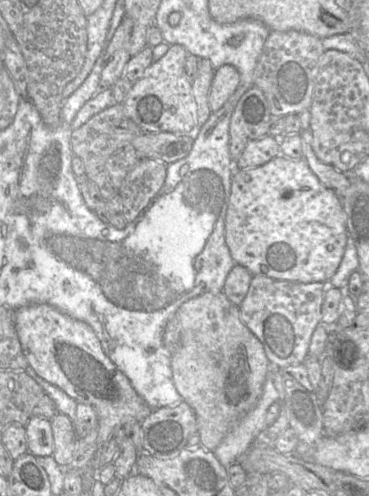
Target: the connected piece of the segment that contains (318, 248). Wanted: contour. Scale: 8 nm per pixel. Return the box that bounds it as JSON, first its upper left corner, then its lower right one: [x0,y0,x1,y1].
[225,154,347,283]

